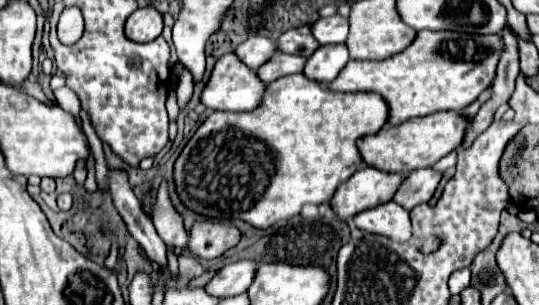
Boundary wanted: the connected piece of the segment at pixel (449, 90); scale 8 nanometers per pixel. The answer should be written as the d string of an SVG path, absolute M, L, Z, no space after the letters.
M421 30L417 32L415 40L399 54L379 60L379 62L347 62L345 68L339 72L339 76L329 82L329 90L333 92L375 92L379 94L387 106L389 106L389 120L387 124L395 126L415 116L427 116L433 112L447 112L455 110L461 112L465 106L477 100L477 96L493 82L495 68L499 54L503 50L503 40L495 34L489 36L477 36L477 34L461 34L461 32L431 32Z

